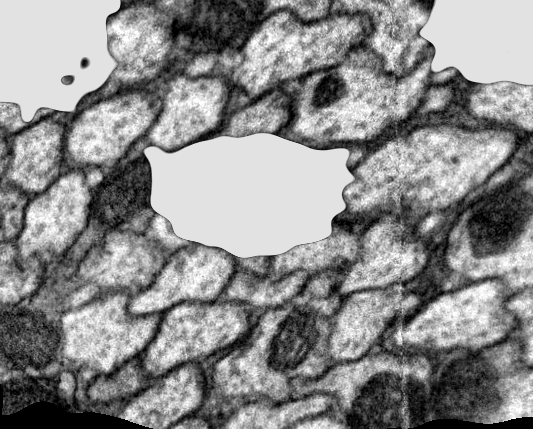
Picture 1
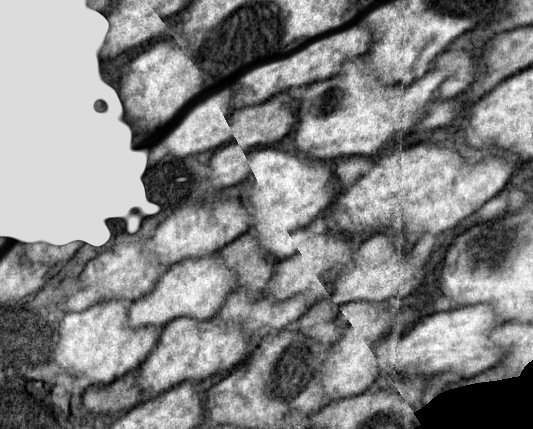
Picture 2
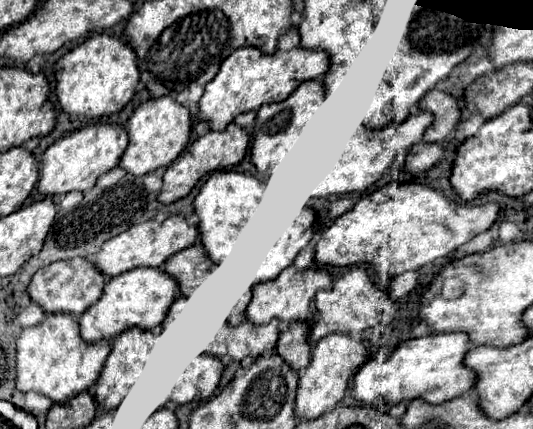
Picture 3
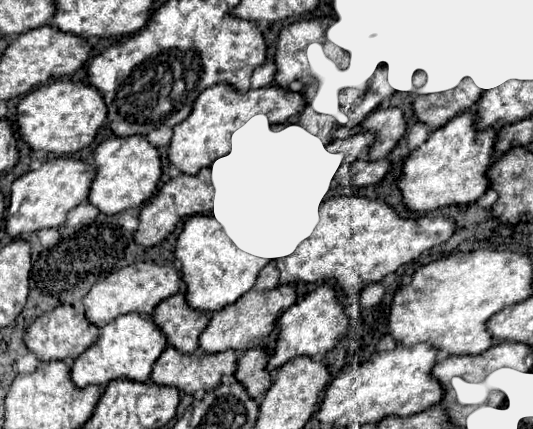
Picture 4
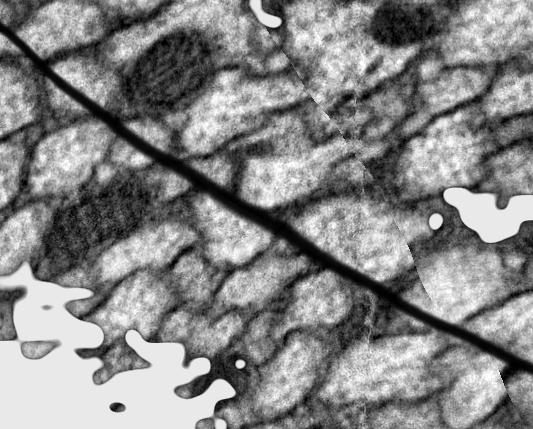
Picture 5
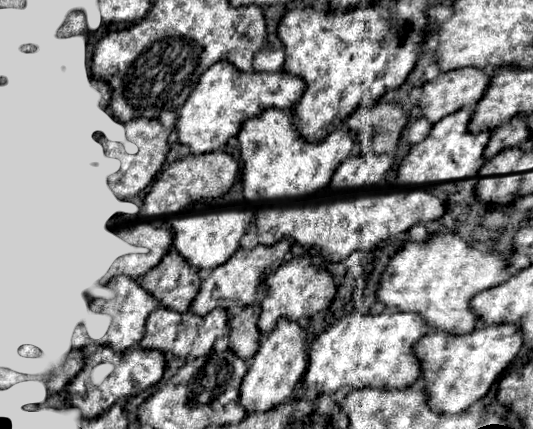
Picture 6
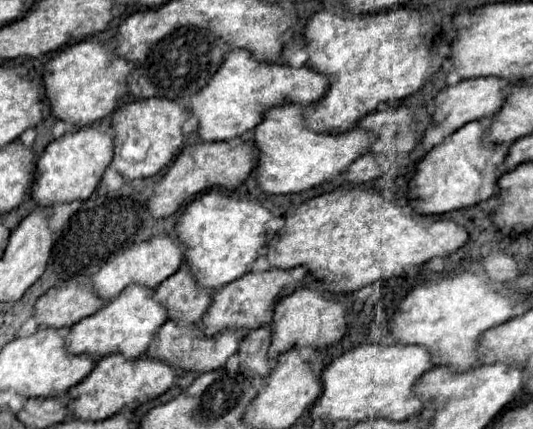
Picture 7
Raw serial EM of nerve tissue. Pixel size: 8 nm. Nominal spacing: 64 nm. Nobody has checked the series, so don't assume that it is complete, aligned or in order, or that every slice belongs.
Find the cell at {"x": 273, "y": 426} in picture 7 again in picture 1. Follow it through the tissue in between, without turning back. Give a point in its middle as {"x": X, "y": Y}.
{"x": 366, "y": 315}

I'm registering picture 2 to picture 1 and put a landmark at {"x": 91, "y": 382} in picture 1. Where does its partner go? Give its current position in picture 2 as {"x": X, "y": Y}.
{"x": 89, "y": 390}

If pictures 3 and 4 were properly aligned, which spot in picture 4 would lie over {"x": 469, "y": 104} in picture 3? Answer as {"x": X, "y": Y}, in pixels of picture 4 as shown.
{"x": 423, "y": 111}

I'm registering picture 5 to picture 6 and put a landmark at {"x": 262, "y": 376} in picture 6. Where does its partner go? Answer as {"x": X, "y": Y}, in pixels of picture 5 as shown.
{"x": 265, "y": 389}

